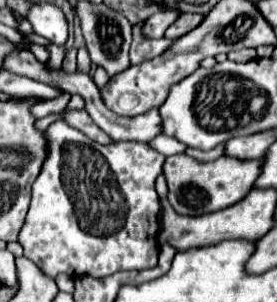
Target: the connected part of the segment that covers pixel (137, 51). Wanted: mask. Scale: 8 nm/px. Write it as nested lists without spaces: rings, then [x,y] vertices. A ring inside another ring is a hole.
[[[143,23],[133,25],[133,43],[131,43],[131,51],[129,51],[131,61],[143,63],[145,59],[155,59],[173,45],[173,39],[149,39],[149,37],[143,37],[141,27],[143,27]]]

